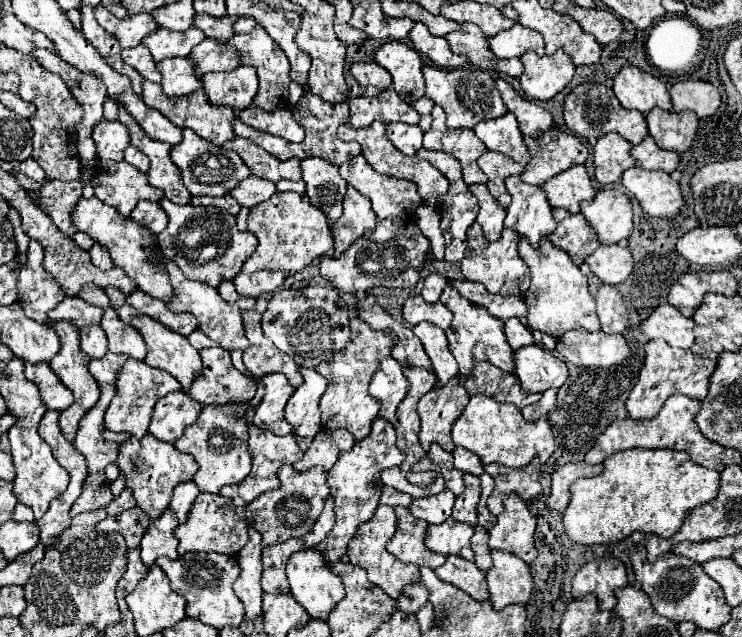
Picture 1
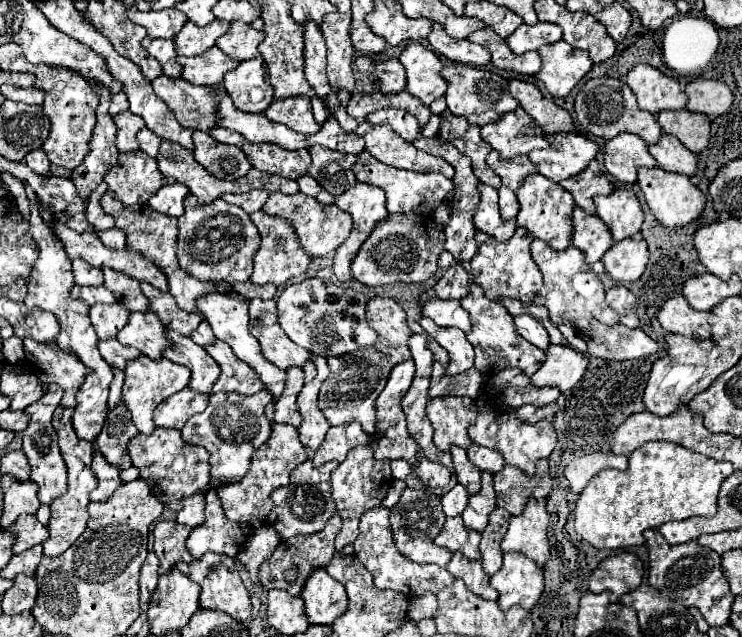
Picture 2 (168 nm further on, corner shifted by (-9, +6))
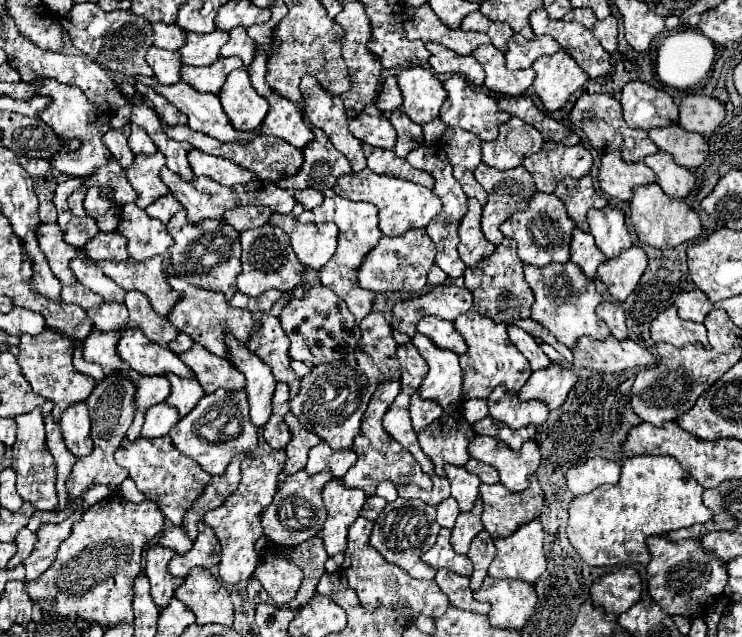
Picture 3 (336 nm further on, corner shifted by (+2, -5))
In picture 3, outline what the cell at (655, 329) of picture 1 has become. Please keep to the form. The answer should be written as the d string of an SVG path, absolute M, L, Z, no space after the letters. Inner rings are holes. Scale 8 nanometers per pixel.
M670 306L664 312L660 312L658 318L652 322L650 332L652 332L654 342L668 342L678 348L684 344L700 342L704 348L708 348L704 324L682 320L676 312L676 306Z

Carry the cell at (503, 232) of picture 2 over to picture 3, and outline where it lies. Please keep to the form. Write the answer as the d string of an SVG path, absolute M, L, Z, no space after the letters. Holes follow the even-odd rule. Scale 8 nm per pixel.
M468 200L468 212L464 214L462 222L460 222L460 244L458 244L458 252L462 262L468 268L476 268L486 256L490 256L494 252L494 244L490 244L482 230L480 230L480 212L482 206L478 204L478 200Z

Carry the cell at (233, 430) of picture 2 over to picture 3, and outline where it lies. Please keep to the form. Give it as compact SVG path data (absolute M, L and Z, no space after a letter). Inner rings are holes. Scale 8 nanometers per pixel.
M218 388L216 392L206 394L196 404L196 408L170 430L170 438L182 454L196 460L212 476L224 474L232 456L240 452L254 454L254 450L258 448L258 432L256 428L252 428L252 422L248 416L246 390L242 388L236 392L236 390Z

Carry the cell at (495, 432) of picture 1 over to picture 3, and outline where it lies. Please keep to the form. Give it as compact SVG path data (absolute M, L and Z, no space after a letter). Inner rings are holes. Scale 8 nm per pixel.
M476 436L470 444L470 456L494 466L500 472L500 482L512 492L522 492L530 484L530 476L540 466L540 450L528 440L518 452L504 448L498 440Z

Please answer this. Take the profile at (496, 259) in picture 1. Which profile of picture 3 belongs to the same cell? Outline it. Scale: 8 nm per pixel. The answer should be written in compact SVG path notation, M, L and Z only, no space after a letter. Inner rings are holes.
M504 238L504 242L494 250L494 254L484 258L476 270L466 268L466 272L464 272L466 288L472 292L474 306L478 306L478 312L482 316L488 316L494 322L502 322L502 324L516 324L518 320L530 318L534 294L532 294L528 282L524 280L522 266L524 264L520 262L520 258L516 254L516 242L512 238Z

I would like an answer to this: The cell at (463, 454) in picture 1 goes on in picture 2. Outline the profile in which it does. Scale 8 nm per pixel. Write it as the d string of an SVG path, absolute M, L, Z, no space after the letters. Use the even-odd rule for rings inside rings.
M471 445L467 449L467 457L475 467L479 467L481 471L487 471L487 473L497 473L505 465L503 455L499 451L493 451L493 449L487 449L481 445Z

